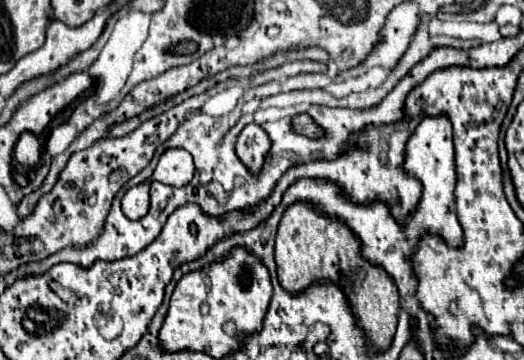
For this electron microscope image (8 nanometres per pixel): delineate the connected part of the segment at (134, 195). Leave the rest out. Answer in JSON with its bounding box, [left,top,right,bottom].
[121,183,150,220]

